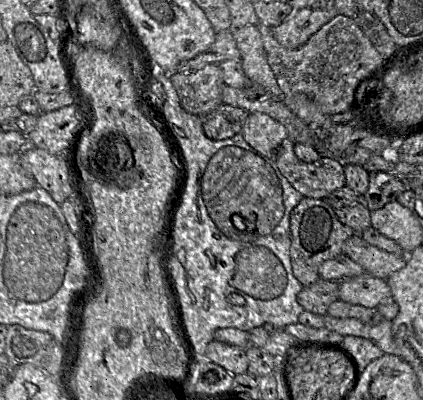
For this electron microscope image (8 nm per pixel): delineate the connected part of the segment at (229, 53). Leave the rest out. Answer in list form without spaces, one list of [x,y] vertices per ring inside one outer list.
[[[225,30],[216,33],[215,41],[206,51],[188,60],[176,72],[194,72],[211,63],[219,64],[226,60],[239,59],[240,52],[233,33]]]

